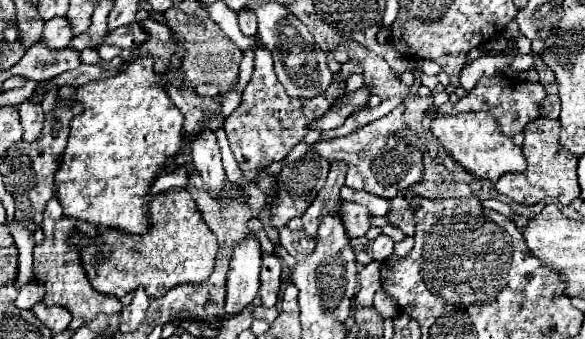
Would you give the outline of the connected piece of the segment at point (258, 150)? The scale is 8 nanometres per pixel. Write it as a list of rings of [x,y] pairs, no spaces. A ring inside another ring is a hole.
[[[258,46],[254,52],[254,74],[250,84],[242,94],[240,106],[226,118],[224,130],[230,140],[232,154],[248,180],[254,180],[260,170],[270,166],[272,162],[280,162],[292,148],[298,144],[308,132],[308,124],[324,116],[332,104],[346,94],[346,80],[334,74],[330,86],[318,94],[316,98],[292,98],[286,94],[284,86],[278,82],[272,54],[268,48]]]

